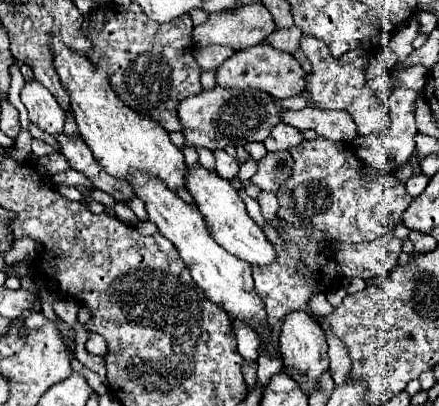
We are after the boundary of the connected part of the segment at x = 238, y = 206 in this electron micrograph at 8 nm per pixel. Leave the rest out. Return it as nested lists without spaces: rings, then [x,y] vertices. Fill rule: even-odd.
[[[200,163],[194,167],[188,167],[186,173],[186,189],[192,193],[200,213],[204,215],[214,239],[232,255],[236,255],[242,261],[248,261],[252,267],[262,267],[276,261],[276,249],[264,235],[264,231],[252,221],[252,217],[246,213],[246,207],[238,195],[238,191],[226,181],[220,179],[214,171],[206,171]]]

